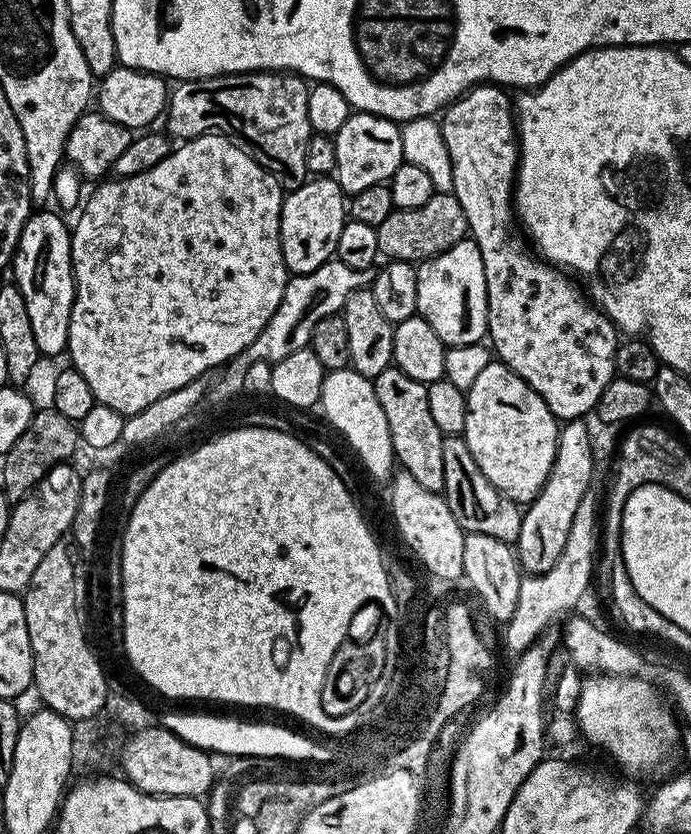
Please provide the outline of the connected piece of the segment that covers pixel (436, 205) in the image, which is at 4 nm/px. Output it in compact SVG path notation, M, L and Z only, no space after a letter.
M435 191L430 202L413 208L396 208L376 227L378 234L378 250L380 256L388 260L406 260L423 262L431 256L450 250L459 240L469 235L466 214L462 214L462 206L453 192Z

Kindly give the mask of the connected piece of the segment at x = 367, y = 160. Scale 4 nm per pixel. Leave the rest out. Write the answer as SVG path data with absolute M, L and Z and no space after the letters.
M353 111L348 115L342 130L338 130L334 137L336 141L334 178L345 194L391 181L394 170L398 170L398 166L405 163L400 129L401 125L397 121L387 120L369 112Z

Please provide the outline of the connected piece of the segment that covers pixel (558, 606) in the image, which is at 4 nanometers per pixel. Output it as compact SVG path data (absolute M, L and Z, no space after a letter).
M590 488L578 504L566 536L562 554L547 572L528 574L521 577L518 601L514 614L505 623L506 644L514 654L524 652L549 629L549 624L562 612L574 607L584 596L592 578L594 552L598 550L598 496Z

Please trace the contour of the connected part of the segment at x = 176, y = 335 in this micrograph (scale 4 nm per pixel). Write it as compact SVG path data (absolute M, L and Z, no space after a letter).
M199 136L193 140L185 140L173 147L172 153L162 158L158 166L150 166L150 170L133 176L108 179L100 182L105 184L98 185L89 200L87 197L83 201L76 228L74 224L71 229L72 276L76 280L76 297L70 314L67 355L72 356L71 367L79 370L82 378L86 378L96 402L110 406L110 410L118 410L127 418L146 410L146 406L162 398L162 394L170 394L170 390L178 390L191 380L201 379L208 374L204 372L211 368L219 369L240 352L245 352L254 338L258 338L262 326L266 326L270 314L278 310L284 286L290 279L280 249L280 208L284 204L285 193L274 174L266 171L253 156L246 154L246 150L242 150L225 136Z

